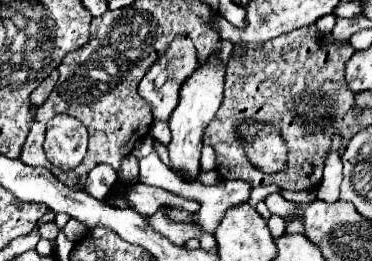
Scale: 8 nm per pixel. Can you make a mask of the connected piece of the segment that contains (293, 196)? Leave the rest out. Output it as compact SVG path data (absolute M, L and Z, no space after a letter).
M315 190L309 192L281 192L283 198L293 200L293 202L311 202L315 198Z

